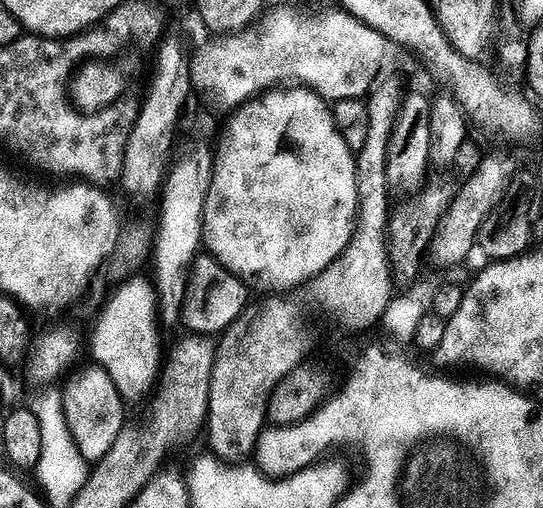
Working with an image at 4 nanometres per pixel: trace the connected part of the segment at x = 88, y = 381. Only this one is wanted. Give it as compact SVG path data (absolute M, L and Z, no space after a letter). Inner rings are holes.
M102 367L92 369L74 378L64 389L60 400L72 437L85 461L98 463L113 447L120 432L126 426L126 402L114 386L109 373Z

